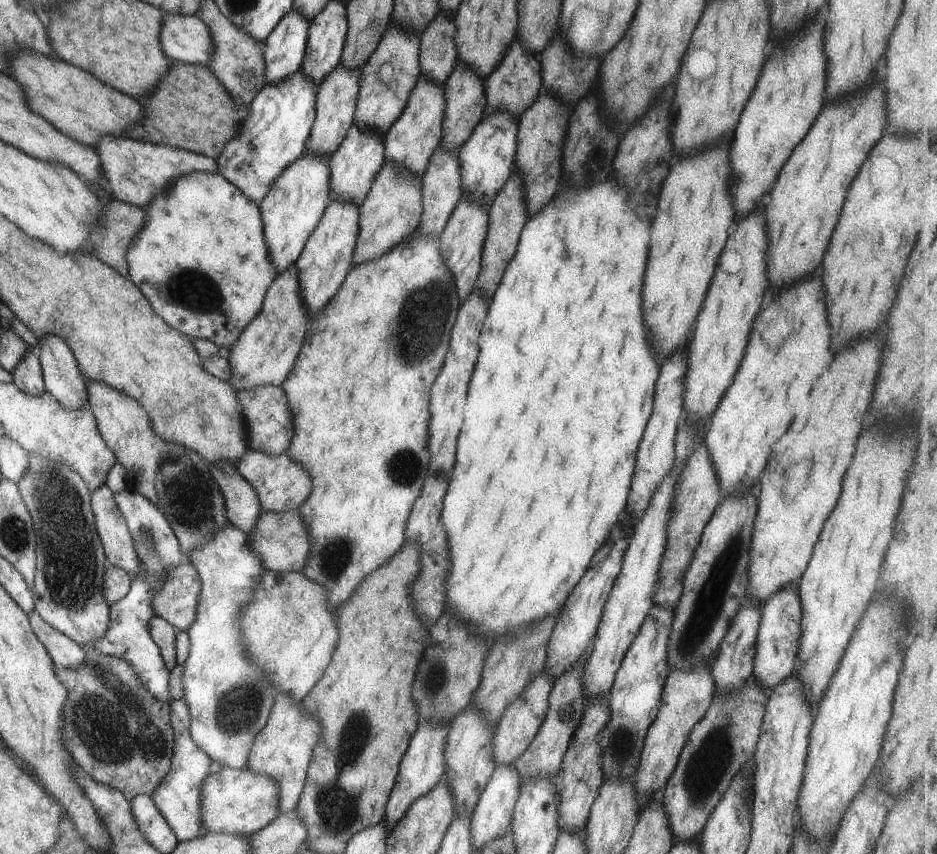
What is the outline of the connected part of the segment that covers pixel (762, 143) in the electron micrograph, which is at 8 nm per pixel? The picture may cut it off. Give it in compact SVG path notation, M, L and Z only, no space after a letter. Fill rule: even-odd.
M807 24L799 36L791 36L763 64L761 76L739 116L729 148L729 168L735 180L729 180L729 194L737 218L743 218L769 190L781 164L789 158L795 144L807 134L815 116L823 106L825 58L823 58L823 26Z

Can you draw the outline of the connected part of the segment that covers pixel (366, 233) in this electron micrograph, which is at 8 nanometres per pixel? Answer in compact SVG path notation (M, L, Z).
M383 163L363 202L358 206L358 233L351 267L378 259L416 230L421 210L421 181L402 167Z

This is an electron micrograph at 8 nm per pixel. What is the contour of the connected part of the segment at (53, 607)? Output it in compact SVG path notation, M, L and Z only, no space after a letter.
M28 453L28 465L16 482L20 497L32 518L36 536L34 581L30 586L37 614L47 624L62 632L79 646L103 636L109 617L107 601L103 598L102 578L107 567L102 542L96 533L90 507L90 492L78 472L72 471L61 459Z

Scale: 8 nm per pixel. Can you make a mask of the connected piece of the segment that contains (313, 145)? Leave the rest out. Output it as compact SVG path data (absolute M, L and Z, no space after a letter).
M340 65L335 67L321 81L315 95L315 116L311 125L302 154L325 155L329 157L341 144L351 125L356 105L356 94L359 90L359 68L346 69Z

